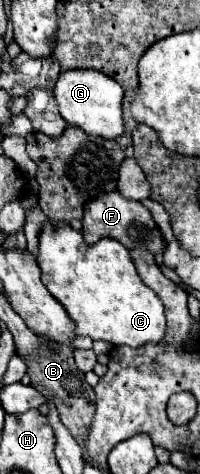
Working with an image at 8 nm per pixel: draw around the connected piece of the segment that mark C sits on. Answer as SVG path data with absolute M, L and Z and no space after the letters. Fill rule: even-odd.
M48 220L38 236L38 266L44 286L74 322L76 336L132 348L164 338L166 318L162 302L136 276L128 250L120 242L102 238L96 244L86 244L82 234L68 222Z

